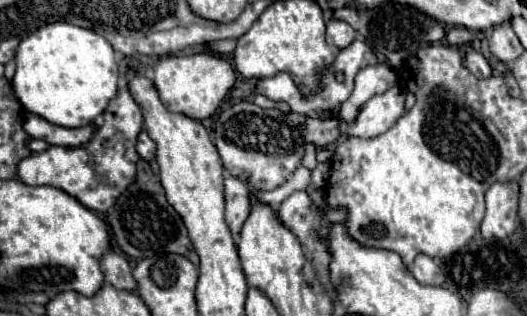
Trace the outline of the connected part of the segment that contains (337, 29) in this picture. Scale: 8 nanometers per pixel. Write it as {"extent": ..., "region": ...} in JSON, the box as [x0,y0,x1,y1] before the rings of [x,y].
{"extent":[326,18,356,48],"region":[[[332,18],[326,24],[326,42],[328,44],[334,44],[336,48],[346,48],[354,38],[356,38],[356,32],[346,22]]]}

